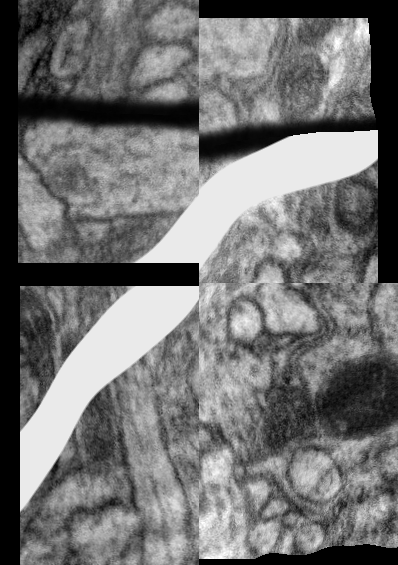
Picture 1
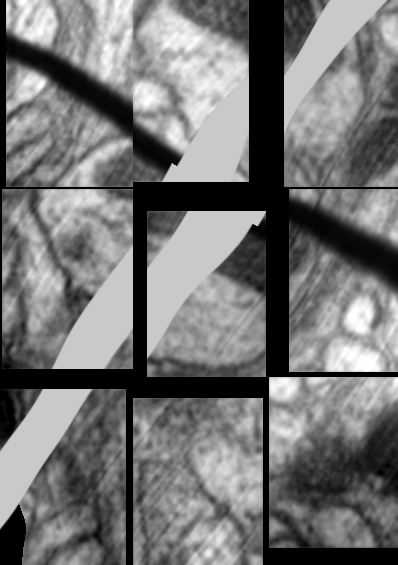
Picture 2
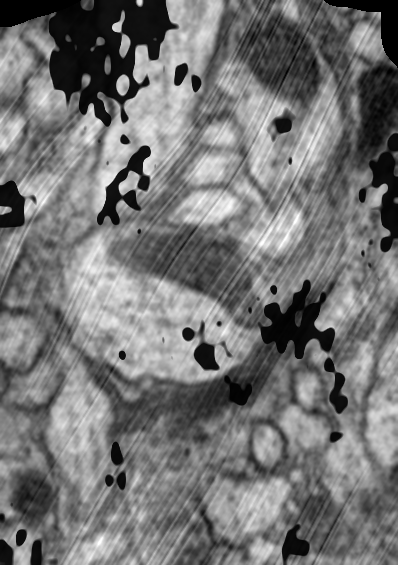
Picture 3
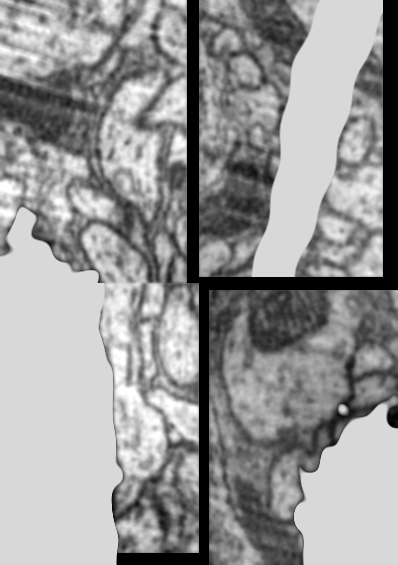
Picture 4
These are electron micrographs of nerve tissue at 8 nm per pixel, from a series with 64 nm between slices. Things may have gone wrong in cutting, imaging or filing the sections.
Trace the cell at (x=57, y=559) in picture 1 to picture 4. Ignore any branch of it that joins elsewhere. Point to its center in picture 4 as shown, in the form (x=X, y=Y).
(x=179, y=277)

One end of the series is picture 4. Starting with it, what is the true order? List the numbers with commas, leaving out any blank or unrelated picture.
4, 3, 2, 1

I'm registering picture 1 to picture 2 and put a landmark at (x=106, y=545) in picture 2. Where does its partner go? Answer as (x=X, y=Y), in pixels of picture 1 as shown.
(x=144, y=510)

